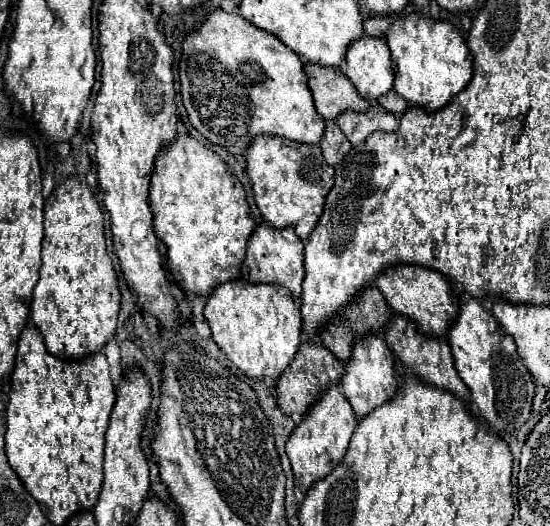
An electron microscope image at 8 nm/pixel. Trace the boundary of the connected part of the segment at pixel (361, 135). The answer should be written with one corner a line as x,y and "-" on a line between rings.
373,104
367,112
345,110
337,116
337,124
353,146
363,144
373,132
393,132
399,128
399,120
393,114
381,110
381,106

